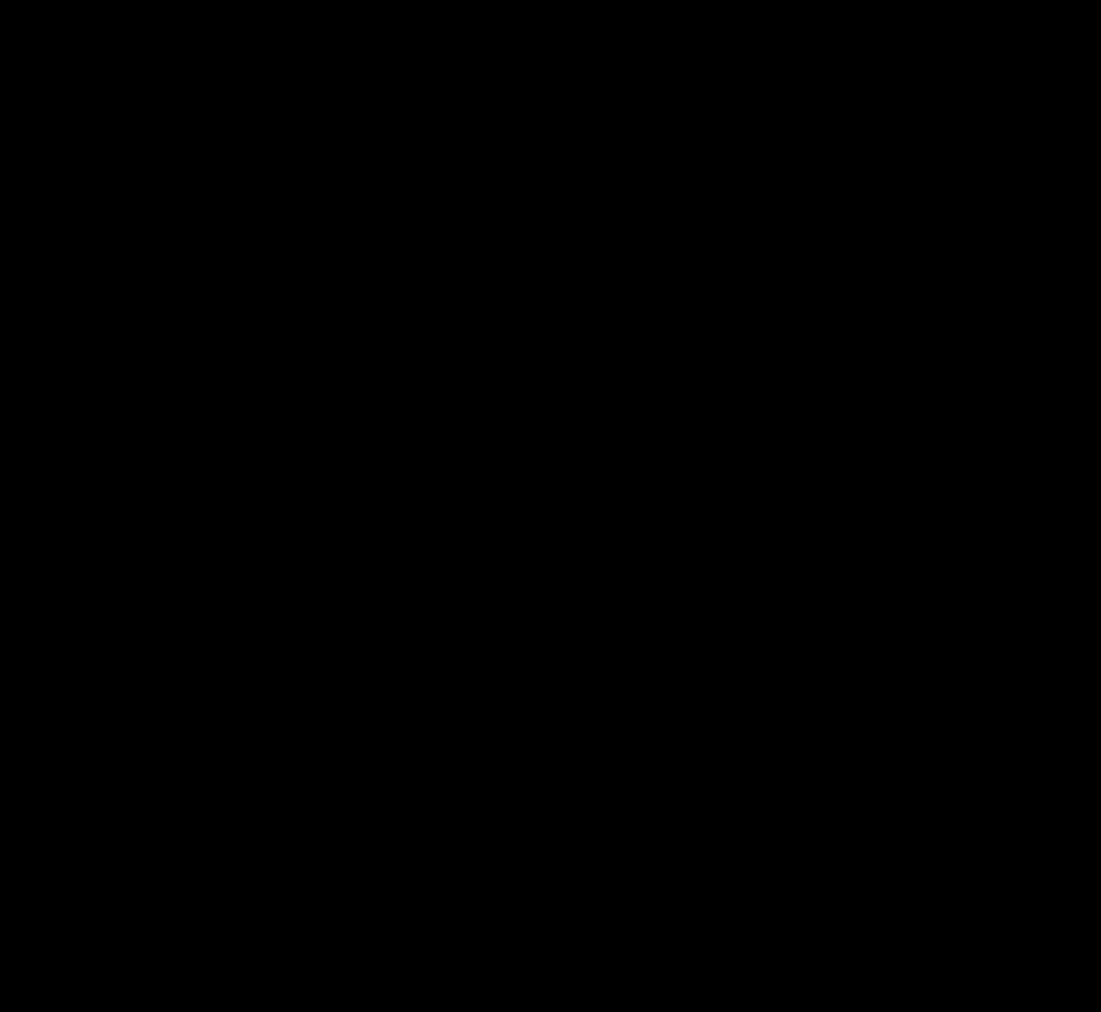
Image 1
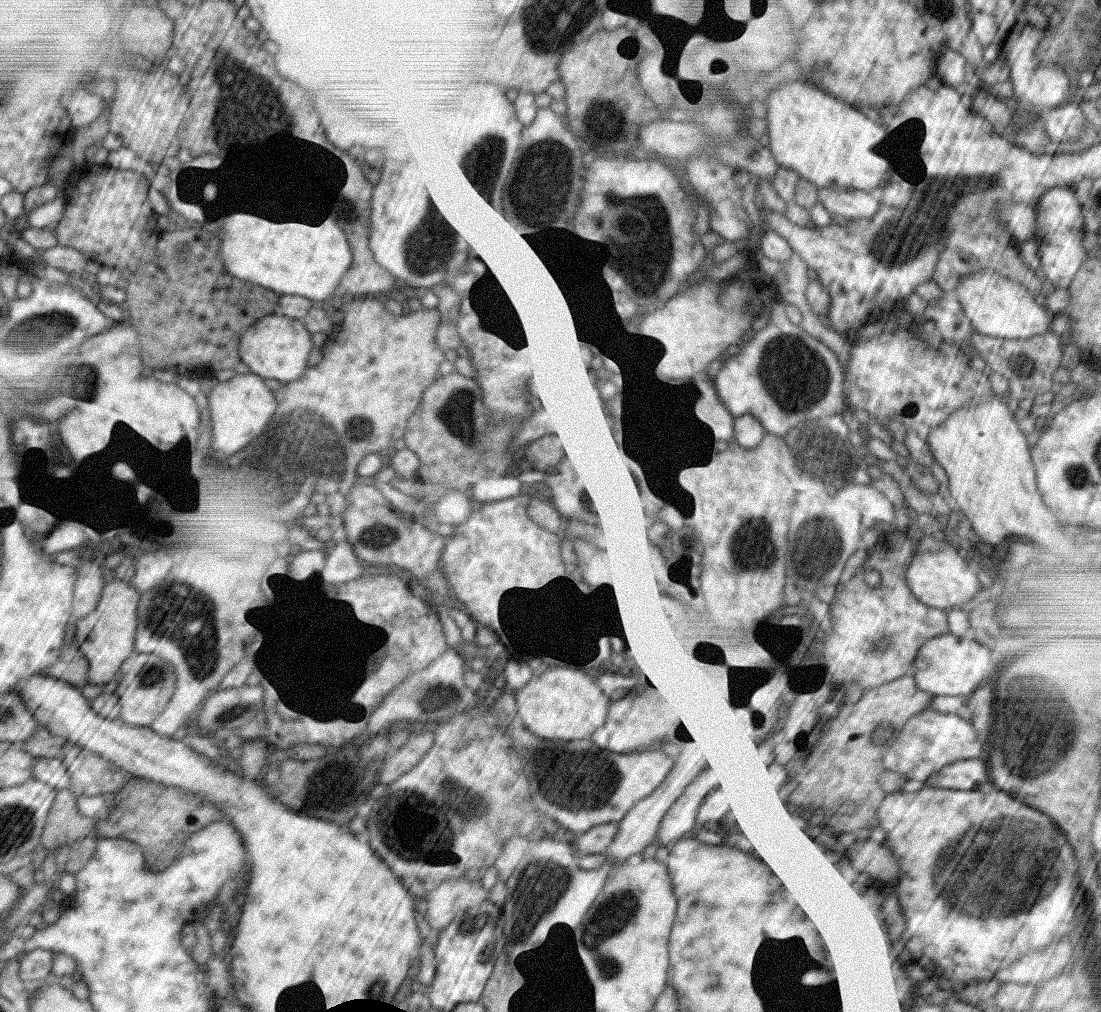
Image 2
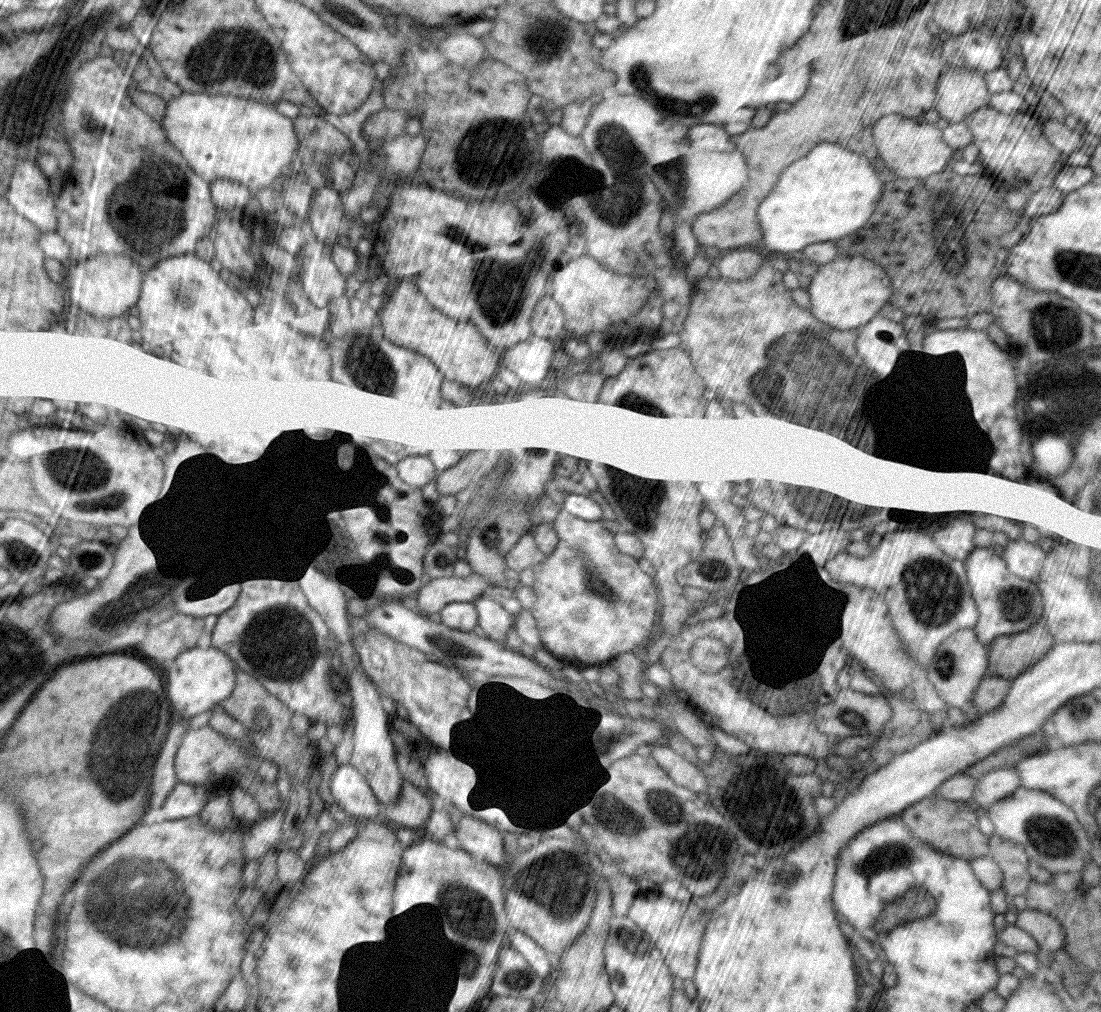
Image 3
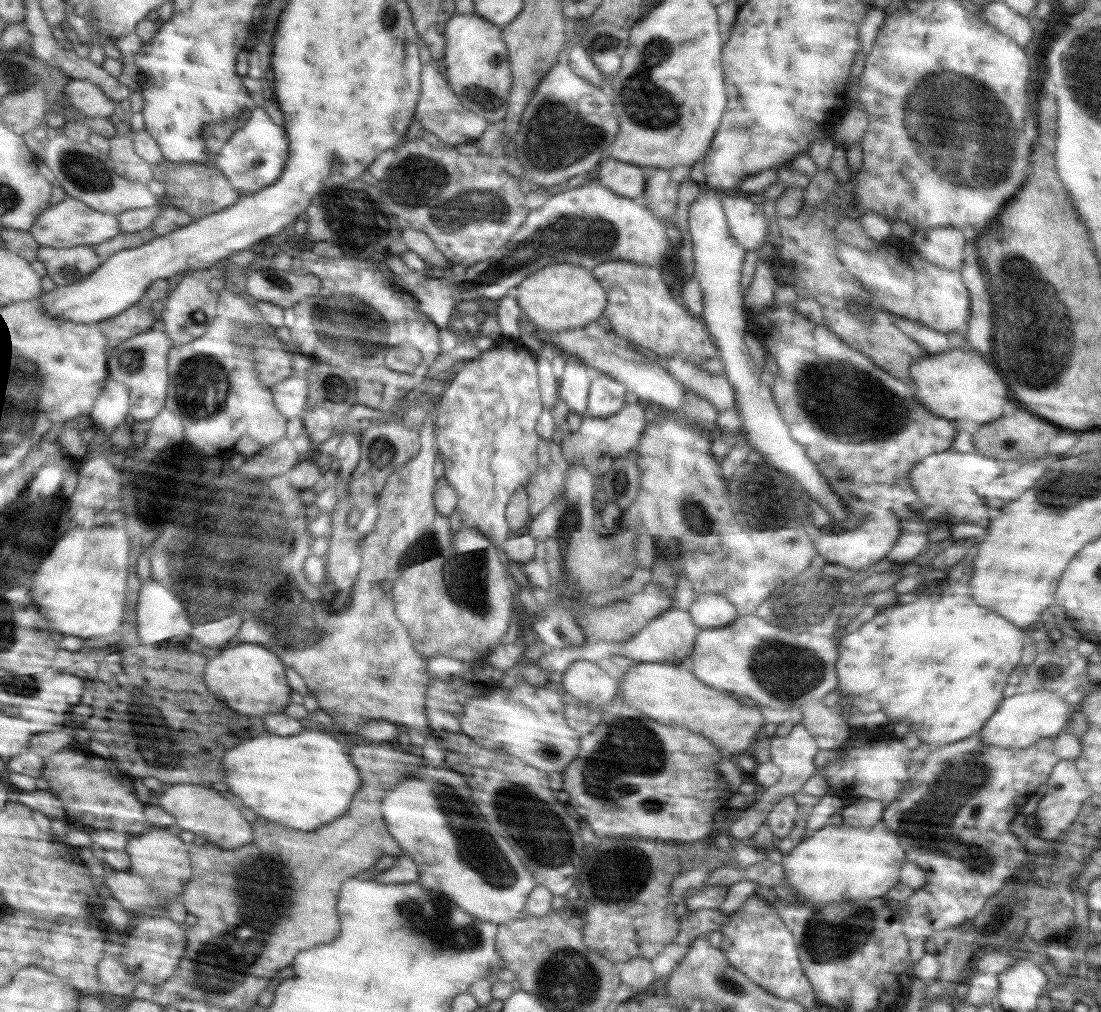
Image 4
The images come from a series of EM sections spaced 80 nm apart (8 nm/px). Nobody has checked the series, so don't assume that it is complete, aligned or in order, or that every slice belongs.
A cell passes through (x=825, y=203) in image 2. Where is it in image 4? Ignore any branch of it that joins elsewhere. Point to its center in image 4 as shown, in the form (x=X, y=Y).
(x=867, y=813)

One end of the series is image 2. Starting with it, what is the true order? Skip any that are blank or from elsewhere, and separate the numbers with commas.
2, 4, 3

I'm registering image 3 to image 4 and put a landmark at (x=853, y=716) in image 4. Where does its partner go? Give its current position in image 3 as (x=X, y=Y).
(x=276, y=312)

